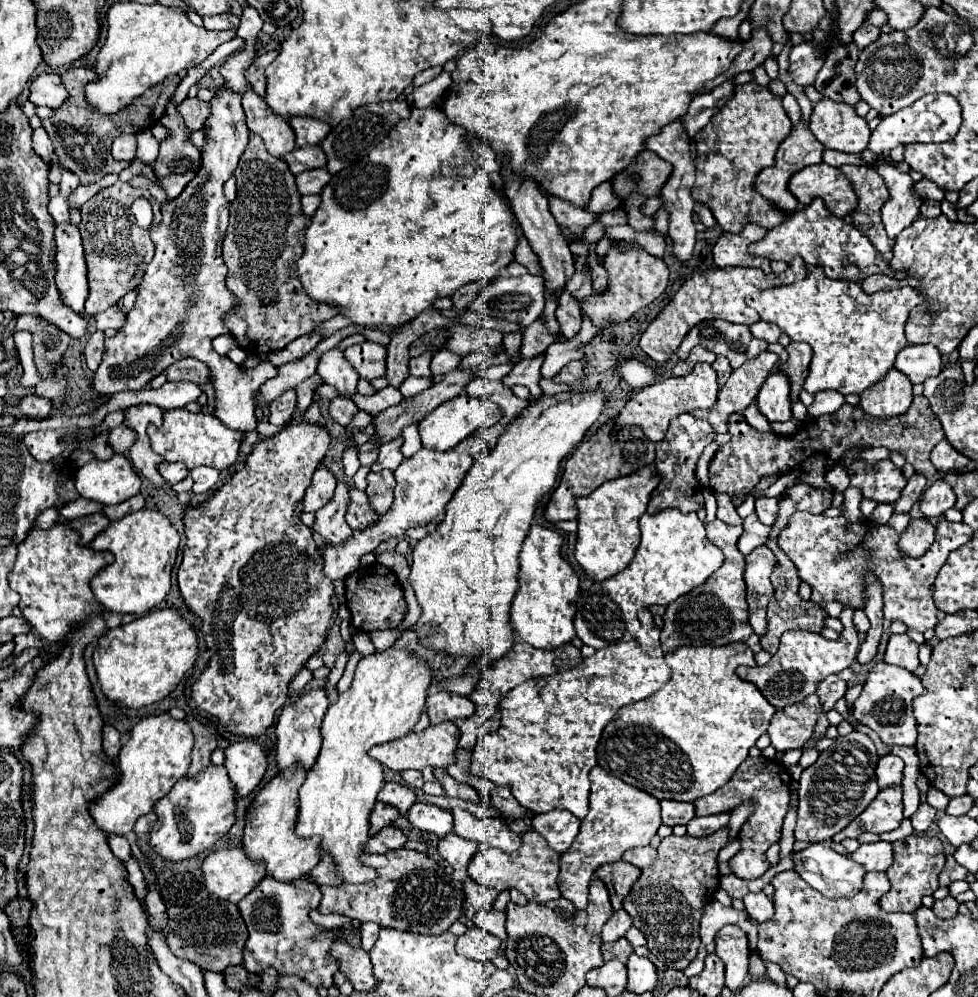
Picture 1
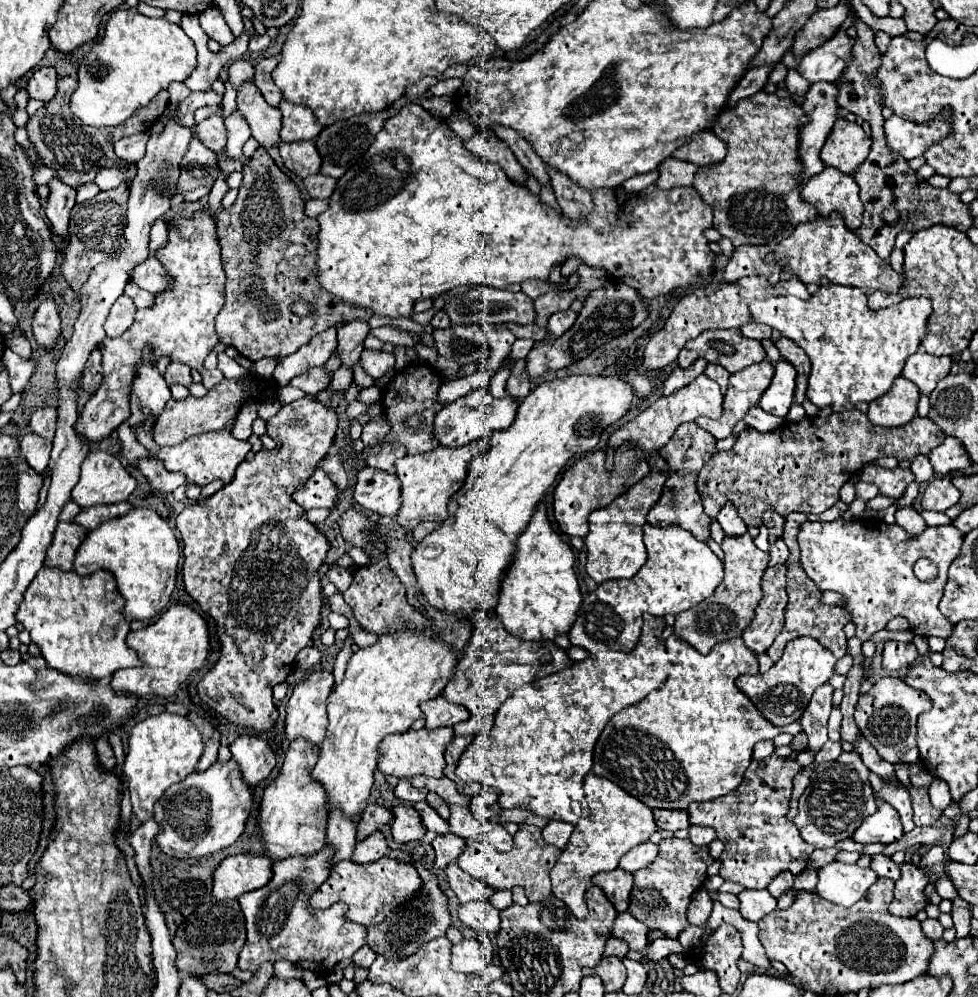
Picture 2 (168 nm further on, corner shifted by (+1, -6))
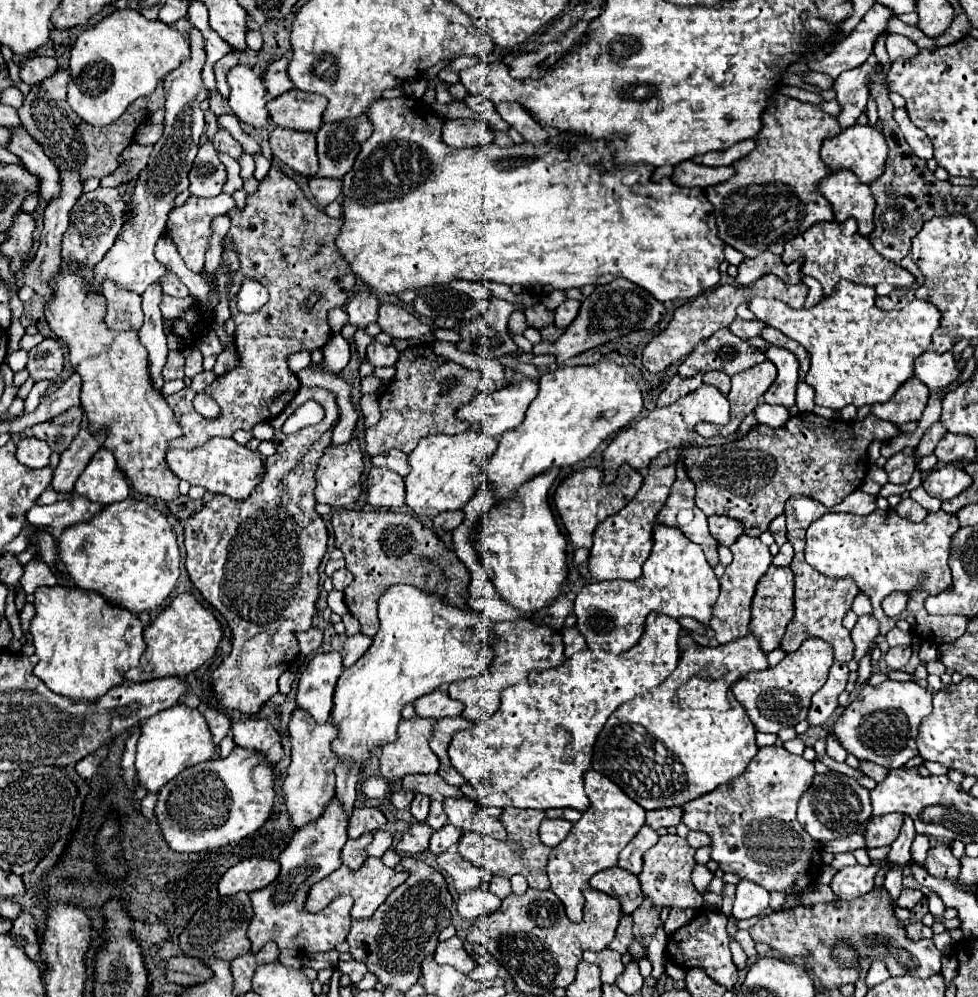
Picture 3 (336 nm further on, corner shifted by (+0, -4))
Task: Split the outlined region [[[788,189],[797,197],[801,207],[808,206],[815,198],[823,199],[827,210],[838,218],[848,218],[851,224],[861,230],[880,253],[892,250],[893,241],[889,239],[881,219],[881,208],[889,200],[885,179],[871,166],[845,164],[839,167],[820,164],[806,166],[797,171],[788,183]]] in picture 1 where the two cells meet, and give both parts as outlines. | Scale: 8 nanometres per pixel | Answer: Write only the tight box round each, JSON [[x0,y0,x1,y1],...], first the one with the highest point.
[[788,161,858,219],[838,164,893,252]]

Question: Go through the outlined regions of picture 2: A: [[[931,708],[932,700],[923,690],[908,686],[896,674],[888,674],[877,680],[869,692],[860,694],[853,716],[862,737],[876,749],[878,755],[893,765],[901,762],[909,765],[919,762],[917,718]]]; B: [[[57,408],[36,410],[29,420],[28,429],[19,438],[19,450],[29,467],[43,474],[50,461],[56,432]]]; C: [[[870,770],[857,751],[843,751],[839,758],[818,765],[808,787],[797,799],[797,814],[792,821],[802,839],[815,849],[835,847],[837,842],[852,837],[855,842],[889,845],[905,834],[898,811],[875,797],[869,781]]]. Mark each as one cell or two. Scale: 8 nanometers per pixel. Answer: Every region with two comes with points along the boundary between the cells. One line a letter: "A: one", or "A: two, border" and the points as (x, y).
A: one
B: two, border (27, 430), (31, 430), (52, 442)
C: two, border (878, 800), (875, 811), (850, 836)

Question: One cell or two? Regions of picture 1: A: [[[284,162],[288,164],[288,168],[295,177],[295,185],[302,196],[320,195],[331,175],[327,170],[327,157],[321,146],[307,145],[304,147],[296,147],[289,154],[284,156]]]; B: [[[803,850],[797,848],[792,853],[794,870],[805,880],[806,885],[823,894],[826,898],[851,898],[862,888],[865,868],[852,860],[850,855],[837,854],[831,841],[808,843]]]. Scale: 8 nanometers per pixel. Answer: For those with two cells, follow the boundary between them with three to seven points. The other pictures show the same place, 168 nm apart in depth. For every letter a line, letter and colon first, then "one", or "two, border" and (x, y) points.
A: two, border (325, 167), (308, 169), (294, 175)
B: one

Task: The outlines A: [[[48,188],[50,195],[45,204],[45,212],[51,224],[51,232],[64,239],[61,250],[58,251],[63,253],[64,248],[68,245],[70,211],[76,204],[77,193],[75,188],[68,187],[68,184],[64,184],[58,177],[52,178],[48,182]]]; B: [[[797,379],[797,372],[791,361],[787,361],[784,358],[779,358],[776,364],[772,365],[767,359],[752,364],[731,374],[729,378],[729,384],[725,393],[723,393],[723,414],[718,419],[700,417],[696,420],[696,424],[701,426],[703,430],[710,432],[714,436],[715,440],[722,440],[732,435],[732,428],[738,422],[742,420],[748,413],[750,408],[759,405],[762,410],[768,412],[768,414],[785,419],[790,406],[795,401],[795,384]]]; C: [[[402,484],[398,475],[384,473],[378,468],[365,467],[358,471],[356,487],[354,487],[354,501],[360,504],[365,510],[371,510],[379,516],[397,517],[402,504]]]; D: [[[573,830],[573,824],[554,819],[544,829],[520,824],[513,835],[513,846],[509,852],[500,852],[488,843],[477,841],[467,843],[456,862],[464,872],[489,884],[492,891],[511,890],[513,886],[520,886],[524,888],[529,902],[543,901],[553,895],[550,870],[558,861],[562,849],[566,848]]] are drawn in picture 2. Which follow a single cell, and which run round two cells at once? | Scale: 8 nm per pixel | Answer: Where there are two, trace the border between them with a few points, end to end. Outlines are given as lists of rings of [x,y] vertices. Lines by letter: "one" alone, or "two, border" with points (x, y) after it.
A: one
B: two, border (774, 365), (770, 383), (759, 397), (759, 404)
C: one
D: two, border (542, 829), (541, 835), (543, 839), (547, 843), (561, 849)

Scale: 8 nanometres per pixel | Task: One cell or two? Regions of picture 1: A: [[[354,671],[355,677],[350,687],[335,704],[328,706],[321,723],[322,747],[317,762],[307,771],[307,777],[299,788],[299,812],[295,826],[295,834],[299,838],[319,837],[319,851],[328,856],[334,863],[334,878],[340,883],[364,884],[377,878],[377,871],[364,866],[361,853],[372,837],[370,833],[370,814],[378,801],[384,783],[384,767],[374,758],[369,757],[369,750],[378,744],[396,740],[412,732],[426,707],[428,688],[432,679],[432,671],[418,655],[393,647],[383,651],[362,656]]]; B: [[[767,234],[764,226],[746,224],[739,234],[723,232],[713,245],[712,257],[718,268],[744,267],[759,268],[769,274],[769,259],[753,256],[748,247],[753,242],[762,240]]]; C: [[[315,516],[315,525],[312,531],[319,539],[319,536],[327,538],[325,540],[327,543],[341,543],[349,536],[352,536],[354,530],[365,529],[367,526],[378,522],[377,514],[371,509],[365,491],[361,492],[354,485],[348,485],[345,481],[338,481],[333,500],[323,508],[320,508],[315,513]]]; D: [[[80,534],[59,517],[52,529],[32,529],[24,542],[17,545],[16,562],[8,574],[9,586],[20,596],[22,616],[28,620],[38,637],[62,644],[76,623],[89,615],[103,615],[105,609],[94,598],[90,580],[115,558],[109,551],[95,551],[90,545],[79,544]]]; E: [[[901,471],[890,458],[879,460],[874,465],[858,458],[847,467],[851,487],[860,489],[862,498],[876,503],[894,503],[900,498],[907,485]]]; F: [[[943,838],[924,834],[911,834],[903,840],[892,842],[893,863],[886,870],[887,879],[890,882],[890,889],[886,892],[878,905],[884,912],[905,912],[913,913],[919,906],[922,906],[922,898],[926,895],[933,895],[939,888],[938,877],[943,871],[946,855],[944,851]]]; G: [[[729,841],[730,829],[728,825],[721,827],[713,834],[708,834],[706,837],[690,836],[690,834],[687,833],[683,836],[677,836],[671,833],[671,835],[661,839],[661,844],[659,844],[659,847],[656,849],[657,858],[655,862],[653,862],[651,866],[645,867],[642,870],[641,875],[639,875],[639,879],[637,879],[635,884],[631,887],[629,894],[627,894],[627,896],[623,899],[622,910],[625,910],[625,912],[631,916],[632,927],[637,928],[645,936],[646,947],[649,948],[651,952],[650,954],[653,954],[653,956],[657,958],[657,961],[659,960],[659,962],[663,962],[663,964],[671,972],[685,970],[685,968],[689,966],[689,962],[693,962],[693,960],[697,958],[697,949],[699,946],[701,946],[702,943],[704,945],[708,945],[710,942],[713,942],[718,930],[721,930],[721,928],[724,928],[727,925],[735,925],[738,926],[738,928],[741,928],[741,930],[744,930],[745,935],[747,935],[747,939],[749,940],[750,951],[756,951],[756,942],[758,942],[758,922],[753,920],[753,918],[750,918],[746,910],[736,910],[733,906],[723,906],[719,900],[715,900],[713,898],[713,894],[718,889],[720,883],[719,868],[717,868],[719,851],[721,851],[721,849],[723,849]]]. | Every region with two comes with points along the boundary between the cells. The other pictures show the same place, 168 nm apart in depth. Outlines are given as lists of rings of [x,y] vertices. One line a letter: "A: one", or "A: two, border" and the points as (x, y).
A: one
B: one
C: two, border (348, 485), (344, 517), (346, 523), (353, 530)
D: one
E: one
F: one
G: two, border (713, 899), (703, 908), (700, 917), (699, 937), (702, 942)

